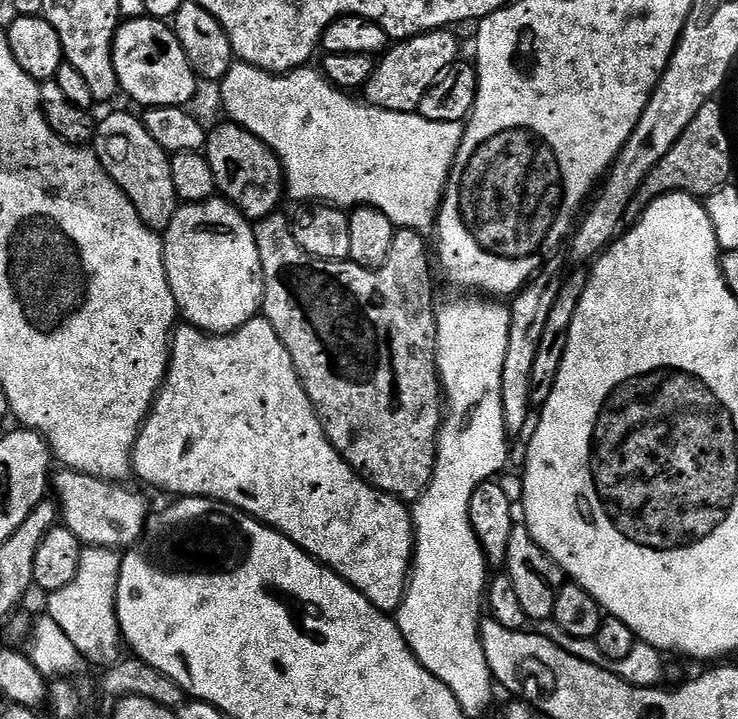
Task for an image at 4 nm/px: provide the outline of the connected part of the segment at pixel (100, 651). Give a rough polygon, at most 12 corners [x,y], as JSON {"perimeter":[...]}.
{"perimeter":[[85,547],[46,614],[89,665],[122,659],[122,556]]}

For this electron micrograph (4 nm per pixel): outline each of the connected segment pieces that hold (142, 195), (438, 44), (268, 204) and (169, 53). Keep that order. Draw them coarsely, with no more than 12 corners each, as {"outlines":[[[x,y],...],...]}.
{"outlines":[[[110,113],[94,151],[142,222],[178,207],[169,153],[143,119]],[[452,30],[393,43],[362,89],[369,104],[415,113],[461,59]],[[239,124],[208,133],[219,195],[249,222],[286,196],[279,158]],[[125,19],[112,47],[120,92],[187,105],[198,77],[165,21]]]}

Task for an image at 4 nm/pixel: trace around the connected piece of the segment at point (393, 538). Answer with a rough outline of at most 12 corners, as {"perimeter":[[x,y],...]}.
{"perimeter":[[274,326],[175,329],[132,471],[395,613],[409,505],[340,457]]}

